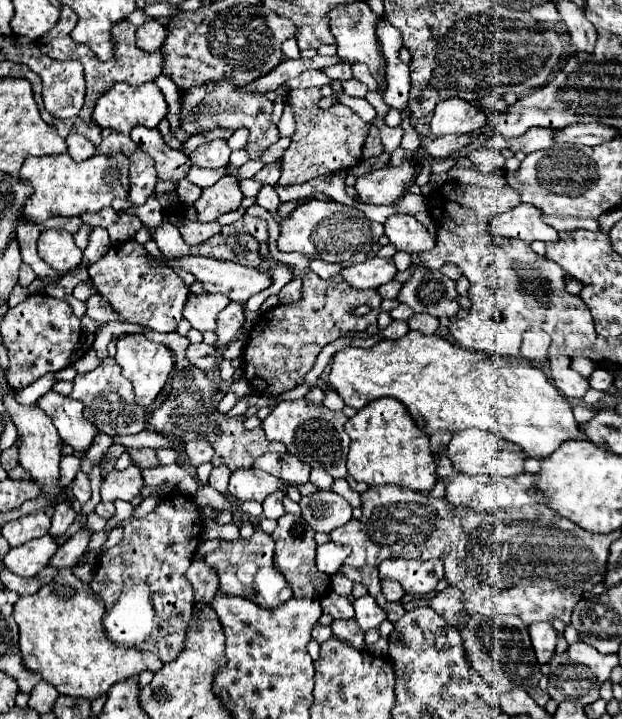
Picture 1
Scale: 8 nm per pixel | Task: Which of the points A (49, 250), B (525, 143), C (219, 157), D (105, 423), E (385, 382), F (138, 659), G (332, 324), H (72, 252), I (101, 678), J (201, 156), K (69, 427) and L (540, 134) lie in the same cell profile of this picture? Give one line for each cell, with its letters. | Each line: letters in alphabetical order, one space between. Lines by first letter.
A H
B L
C J
D
E
F I
G
K

